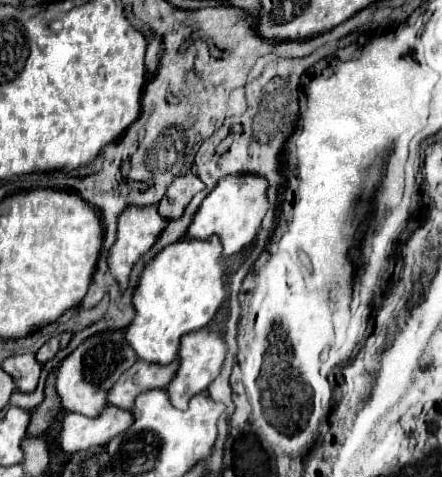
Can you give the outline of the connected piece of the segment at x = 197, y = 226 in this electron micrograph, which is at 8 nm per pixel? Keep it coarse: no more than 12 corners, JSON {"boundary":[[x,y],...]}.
{"boundary":[[230,175],[198,207],[188,239],[218,237],[222,257],[254,241],[266,179]]}

